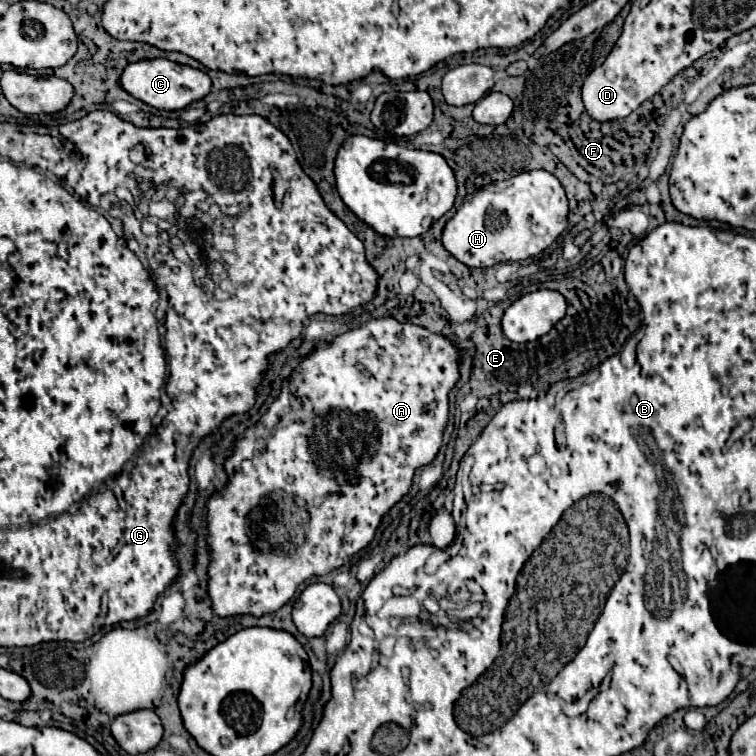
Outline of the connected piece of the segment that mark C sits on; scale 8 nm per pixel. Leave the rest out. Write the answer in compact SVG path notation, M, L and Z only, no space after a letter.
M155 58L155 60L141 60L135 64L129 64L123 74L121 74L121 86L125 92L135 96L137 100L159 108L159 110L181 110L203 96L211 90L211 78L191 66L181 66L165 58Z

